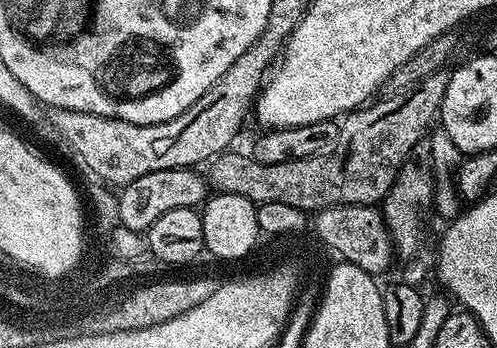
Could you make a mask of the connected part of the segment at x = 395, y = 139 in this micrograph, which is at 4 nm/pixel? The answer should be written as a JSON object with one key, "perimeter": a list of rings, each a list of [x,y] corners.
{"perimeter":[[[447,73],[431,74],[426,76],[426,80],[422,80],[416,86],[411,86],[408,90],[388,94],[381,102],[373,101],[363,108],[351,111],[340,126],[340,138],[335,144],[334,152],[325,152],[317,154],[314,158],[290,160],[278,164],[262,164],[247,153],[244,155],[225,152],[211,159],[207,167],[209,168],[208,174],[206,173],[207,181],[213,191],[222,194],[246,196],[246,200],[257,204],[290,204],[290,208],[298,208],[305,212],[319,212],[327,206],[376,206],[383,203],[384,198],[390,192],[399,169],[402,168],[403,161],[410,154],[414,144],[425,138],[433,129],[431,128],[432,122],[434,126],[440,113],[442,96],[446,96],[447,83]]]}

